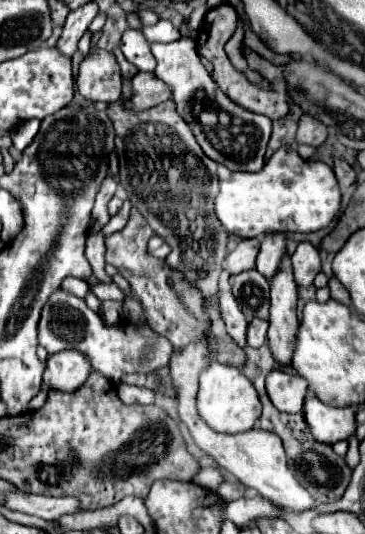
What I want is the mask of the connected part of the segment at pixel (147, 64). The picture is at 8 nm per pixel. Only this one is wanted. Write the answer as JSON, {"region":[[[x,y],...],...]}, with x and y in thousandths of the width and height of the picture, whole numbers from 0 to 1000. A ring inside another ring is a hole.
{"region":[[[345,54],[334,66],[334,84],[329,84],[340,107],[373,122],[384,133],[422,133],[427,110],[411,96],[411,84],[400,81],[395,66],[378,54]]]}

